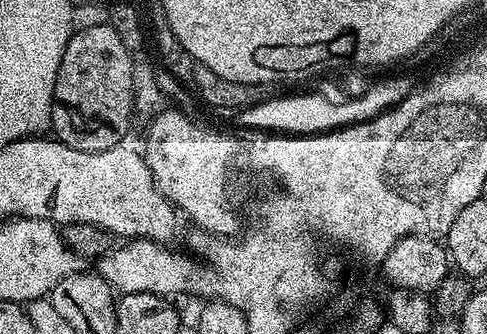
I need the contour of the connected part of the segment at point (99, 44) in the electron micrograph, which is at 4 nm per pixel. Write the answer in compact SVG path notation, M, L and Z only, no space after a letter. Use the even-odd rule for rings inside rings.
M109 23L81 29L71 33L64 59L60 59L50 129L57 140L76 151L108 151L123 144L122 136L130 129L130 116L136 113L135 58L130 57L131 46L121 41Z

